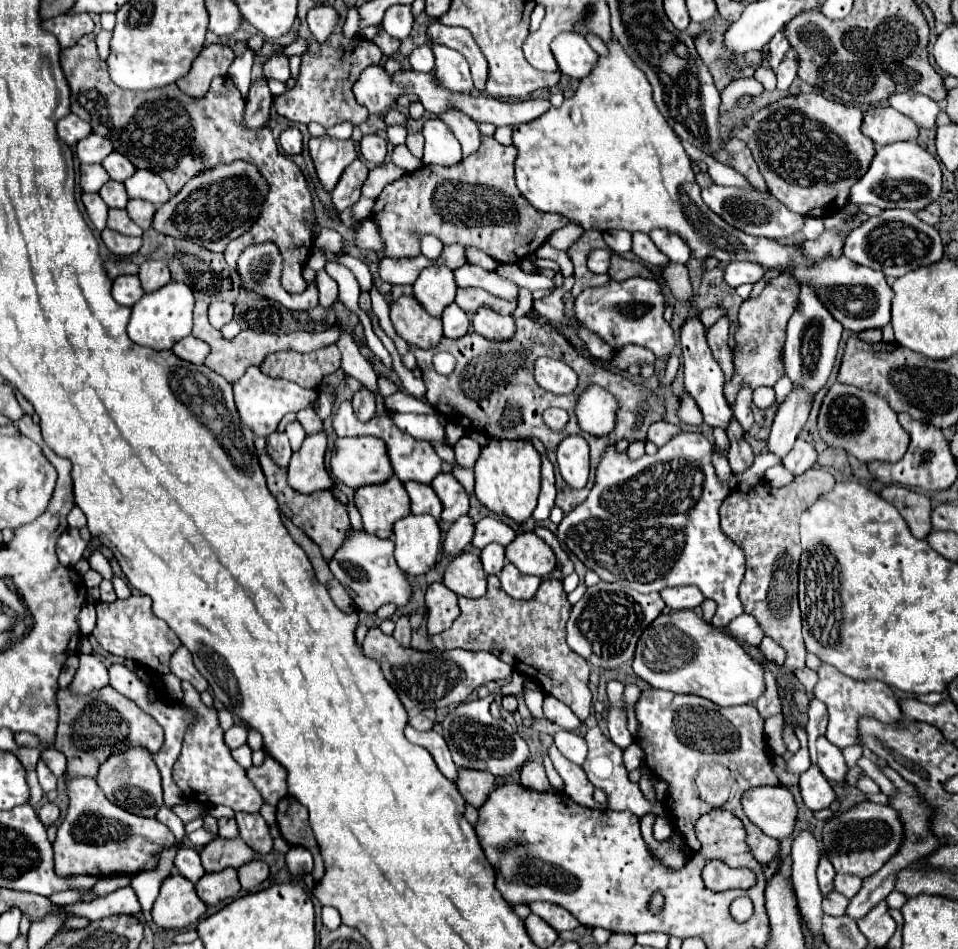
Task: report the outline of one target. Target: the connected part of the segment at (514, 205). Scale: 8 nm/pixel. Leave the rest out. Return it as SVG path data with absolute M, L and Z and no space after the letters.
M481 136L481 146L459 164L421 166L385 186L371 212L385 238L385 252L378 257L419 256L421 234L433 234L443 244L475 246L497 262L519 262L513 260L513 254L525 258L535 252L553 230L567 224L567 218L529 206L515 186L515 156L513 146L503 146L493 136Z

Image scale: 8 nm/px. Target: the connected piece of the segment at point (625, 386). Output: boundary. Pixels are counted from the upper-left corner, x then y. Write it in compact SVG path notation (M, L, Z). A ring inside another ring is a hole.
M523 316L519 320L515 320L517 324L517 332L513 336L513 342L489 342L485 338L481 338L477 332L465 334L463 338L457 340L449 340L443 338L433 350L421 350L421 348L411 348L411 352L417 358L417 366L423 372L423 382L427 388L427 402L441 412L449 422L451 422L451 412L453 412L453 420L463 426L465 430L481 430L487 432L489 436L497 436L497 438L539 438L545 448L547 448L547 456L549 460L555 464L555 448L557 444L569 436L569 434L579 434L583 436L590 447L590 474L588 485L580 490L569 490L569 486L563 480L557 480L557 498L555 498L555 506L559 506L563 512L569 512L573 506L581 504L589 495L595 481L595 472L597 462L601 456L601 450L605 446L601 446L601 438L603 436L593 436L587 434L579 428L577 424L577 416L575 416L575 404L577 404L577 394L573 396L557 396L551 394L543 388L537 386L535 378L533 378L533 362L539 356L549 356L549 358L559 358L565 364L573 366L573 370L579 374L579 388L581 392L585 392L589 386L597 384L601 388L605 388L611 394L617 394L619 400L619 414L617 414L617 426L611 434L607 434L613 440L621 440L627 438L631 440L647 440L647 430L653 422L661 420L663 414L663 402L659 398L655 398L653 406L646 413L645 419L641 426L637 424L637 415L639 414L639 404L643 400L647 400L647 390L633 378L633 376L623 376L619 372L609 372L603 370L601 366L595 366L593 362L589 362L585 356L581 356L567 340L565 336L561 336L553 326L549 324L539 324L535 320L531 320L529 316ZM437 352L449 352L455 356L457 366L449 376L439 376L433 366L431 366L431 358ZM549 406L559 406L563 410L569 412L569 424L561 430L561 432L551 432L547 428L541 426L541 414L545 408Z

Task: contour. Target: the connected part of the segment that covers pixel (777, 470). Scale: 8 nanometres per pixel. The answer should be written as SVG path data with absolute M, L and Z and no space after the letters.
M773 466L773 468L769 468L765 472L765 478L773 486L785 486L785 484L789 484L793 480L793 474L785 466Z

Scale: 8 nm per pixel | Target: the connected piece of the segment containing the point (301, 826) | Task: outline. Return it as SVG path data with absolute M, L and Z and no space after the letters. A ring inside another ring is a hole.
M287 796L277 804L277 826L281 830L281 836L289 842L289 844L299 844L305 846L313 858L315 858L315 866L313 866L313 880L319 882L325 868L323 868L323 860L319 854L319 846L313 838L313 832L309 828L309 820L307 820L307 808L303 804L299 804L295 798Z

